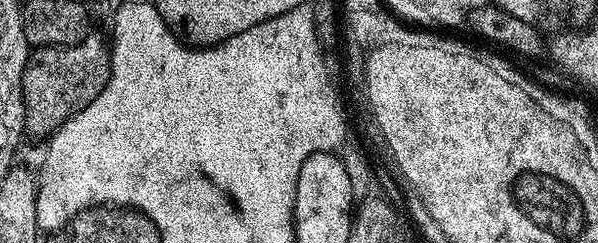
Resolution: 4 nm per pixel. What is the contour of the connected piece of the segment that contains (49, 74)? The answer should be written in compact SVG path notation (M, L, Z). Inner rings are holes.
M90 31L88 36L78 44L66 48L33 48L29 54L29 61L23 70L23 102L25 103L25 127L30 133L34 132L42 138L48 137L63 126L79 110L83 110L95 98L99 98L101 91L107 86L111 74L111 44L97 33Z

